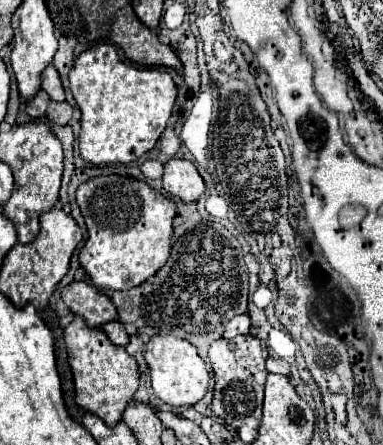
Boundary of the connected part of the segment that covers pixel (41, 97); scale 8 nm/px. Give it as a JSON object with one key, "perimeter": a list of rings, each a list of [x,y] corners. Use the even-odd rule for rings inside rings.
{"perimeter":[[[40,89],[40,91],[34,95],[34,99],[30,99],[30,101],[24,101],[24,103],[22,103],[22,111],[26,111],[32,119],[44,117],[46,107],[48,107],[48,101],[50,101],[50,97],[46,95],[46,91],[42,91],[42,89]]]}

